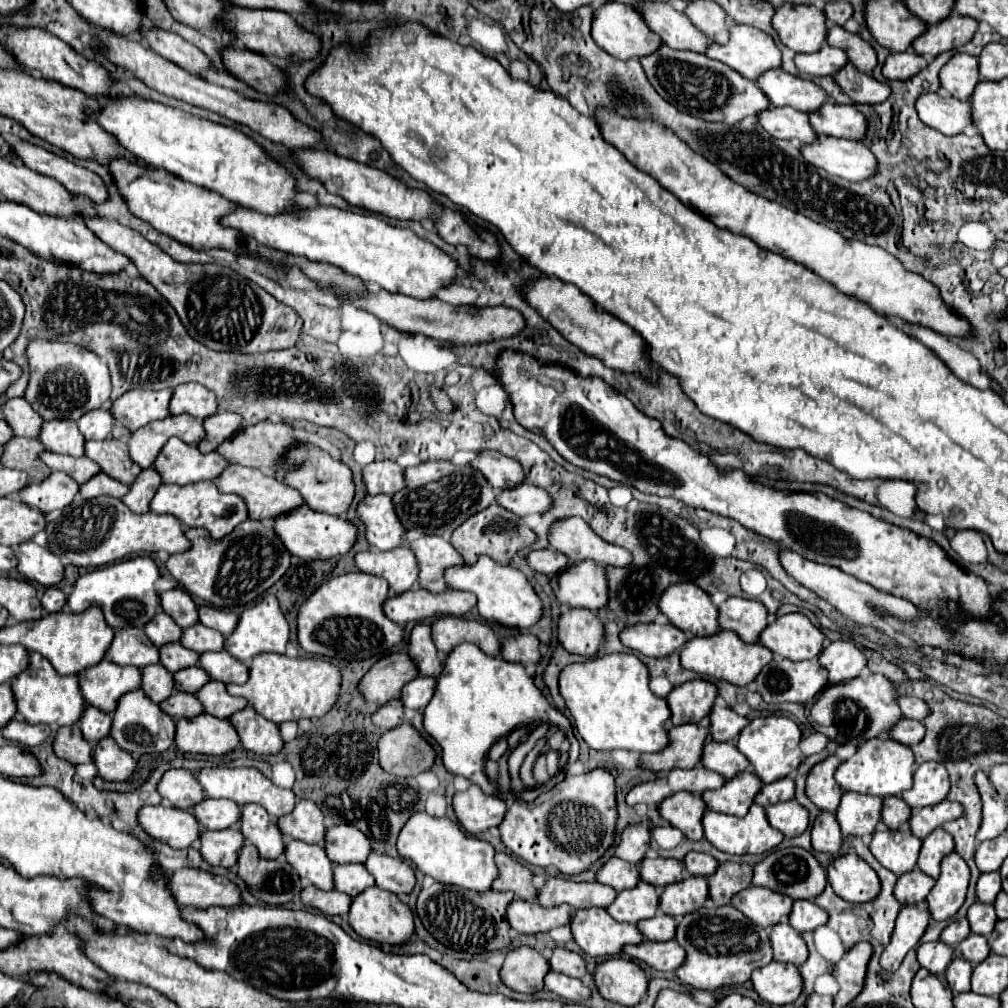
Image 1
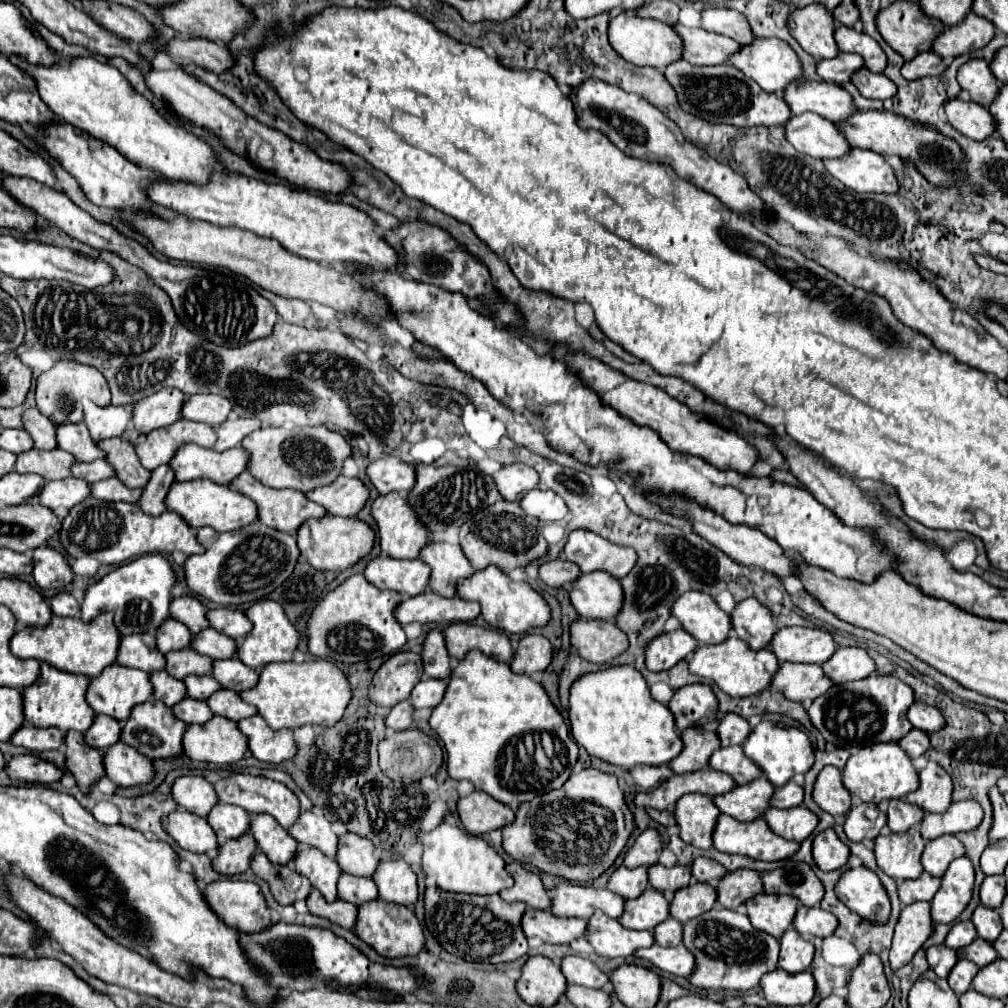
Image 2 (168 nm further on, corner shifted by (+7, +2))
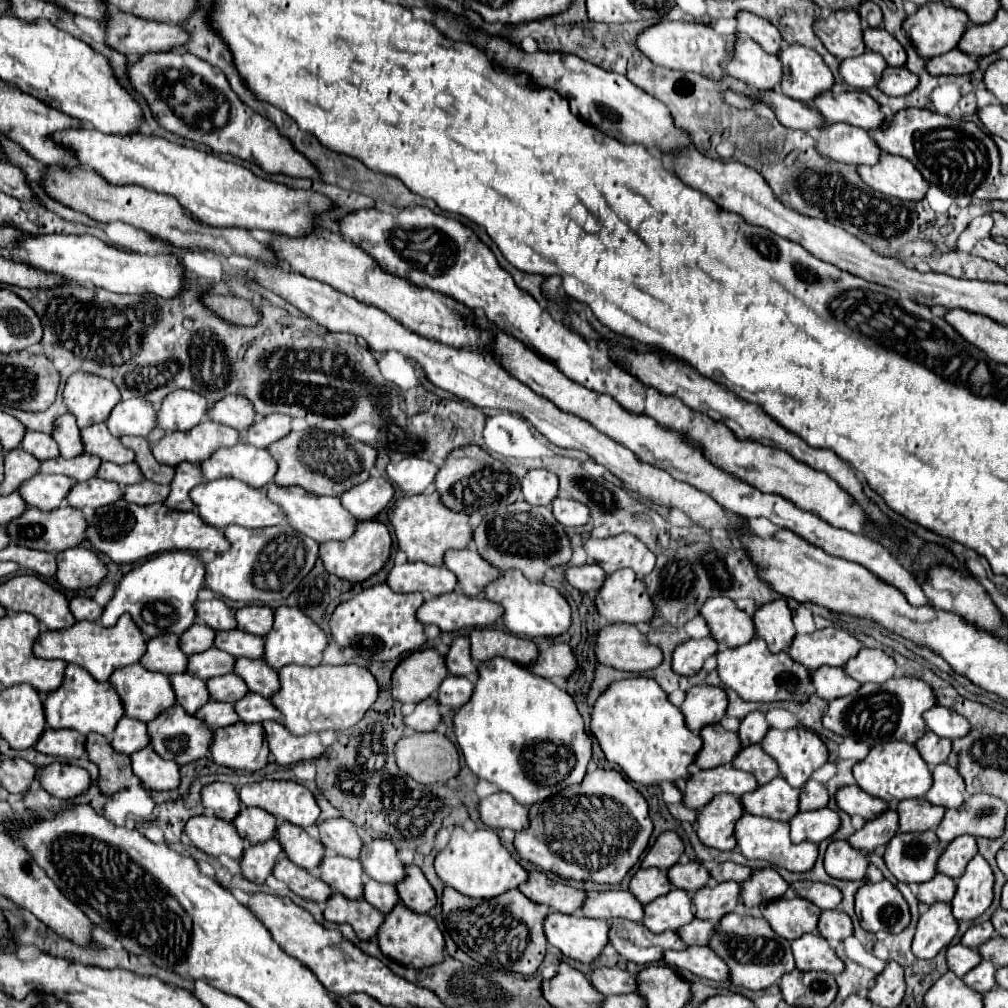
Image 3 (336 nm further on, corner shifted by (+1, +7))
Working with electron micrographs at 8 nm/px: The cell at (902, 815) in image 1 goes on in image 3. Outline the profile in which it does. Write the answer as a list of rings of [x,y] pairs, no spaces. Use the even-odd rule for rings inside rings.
[[[905,799],[899,801],[899,827],[903,833],[927,831],[941,823],[945,809],[929,803],[927,799]]]

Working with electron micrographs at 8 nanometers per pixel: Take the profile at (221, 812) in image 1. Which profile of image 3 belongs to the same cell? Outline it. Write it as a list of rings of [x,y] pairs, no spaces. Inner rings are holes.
[[[243,807],[233,825],[247,845],[257,845],[267,839],[275,839],[277,835],[277,819],[257,807]]]

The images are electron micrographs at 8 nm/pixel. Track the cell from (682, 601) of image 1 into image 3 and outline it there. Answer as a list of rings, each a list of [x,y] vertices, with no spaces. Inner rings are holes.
[[[727,597],[707,599],[701,615],[707,619],[713,639],[723,647],[739,647],[755,637],[753,617],[737,609],[735,601]]]

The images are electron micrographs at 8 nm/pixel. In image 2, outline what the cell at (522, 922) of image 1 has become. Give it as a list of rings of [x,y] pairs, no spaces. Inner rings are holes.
[[[527,908],[521,918],[525,936],[539,936],[549,944],[569,944],[573,938],[585,936],[587,920],[581,918],[557,918],[549,910]]]

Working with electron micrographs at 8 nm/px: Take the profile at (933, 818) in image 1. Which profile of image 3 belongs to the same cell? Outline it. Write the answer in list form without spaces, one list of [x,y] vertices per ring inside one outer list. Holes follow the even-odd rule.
[[[987,793],[971,795],[959,809],[947,809],[941,825],[937,827],[937,837],[941,843],[951,843],[959,835],[973,835],[985,839],[997,839],[1005,831],[1007,805]]]

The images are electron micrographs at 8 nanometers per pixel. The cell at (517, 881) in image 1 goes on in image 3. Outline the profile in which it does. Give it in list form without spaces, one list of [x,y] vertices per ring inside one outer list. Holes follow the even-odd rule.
[[[531,871],[529,881],[523,883],[519,891],[533,903],[543,903],[543,905],[549,905],[551,911],[571,913],[571,915],[579,913],[587,899],[585,891],[573,889],[563,883],[555,883],[547,879],[541,871]]]

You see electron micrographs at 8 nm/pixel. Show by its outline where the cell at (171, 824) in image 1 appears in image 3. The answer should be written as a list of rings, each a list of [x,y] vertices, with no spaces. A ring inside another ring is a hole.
[[[201,815],[189,819],[185,825],[185,835],[197,849],[211,857],[227,855],[231,859],[241,859],[245,851],[245,843],[235,831],[233,823],[227,823],[217,817]]]

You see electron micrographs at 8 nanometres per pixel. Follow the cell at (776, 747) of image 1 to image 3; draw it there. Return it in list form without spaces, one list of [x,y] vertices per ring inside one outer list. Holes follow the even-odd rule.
[[[769,729],[761,747],[779,763],[781,775],[795,789],[801,789],[813,771],[829,759],[827,745],[809,729]]]

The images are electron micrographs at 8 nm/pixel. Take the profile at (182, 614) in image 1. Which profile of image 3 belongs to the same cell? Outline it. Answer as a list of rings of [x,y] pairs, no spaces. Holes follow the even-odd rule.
[[[221,599],[199,601],[195,605],[195,609],[197,609],[197,619],[203,625],[213,627],[215,631],[231,631],[231,629],[237,629],[233,609],[227,607]]]

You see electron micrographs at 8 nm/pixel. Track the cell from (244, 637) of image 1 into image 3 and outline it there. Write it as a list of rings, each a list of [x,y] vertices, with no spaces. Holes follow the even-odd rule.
[[[279,607],[275,611],[275,625],[273,625],[271,633],[265,635],[265,657],[263,659],[275,671],[279,671],[285,665],[291,665],[291,663],[317,667],[317,665],[321,665],[327,643],[329,643],[327,635],[311,619],[307,619],[307,615],[303,615],[297,607]]]

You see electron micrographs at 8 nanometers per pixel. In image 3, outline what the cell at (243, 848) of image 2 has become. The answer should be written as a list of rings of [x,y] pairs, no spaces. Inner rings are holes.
[[[269,839],[261,845],[247,847],[241,859],[241,869],[245,879],[253,883],[265,883],[275,867],[275,859],[279,859],[281,853],[283,853],[283,847],[279,845],[277,839]]]

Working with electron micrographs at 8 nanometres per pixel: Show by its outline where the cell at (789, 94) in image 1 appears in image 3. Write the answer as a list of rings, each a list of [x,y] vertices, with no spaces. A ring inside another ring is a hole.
[[[849,91],[849,93],[825,93],[813,101],[819,113],[827,123],[847,123],[867,131],[881,127],[885,115],[881,113],[879,103],[867,91]]]

